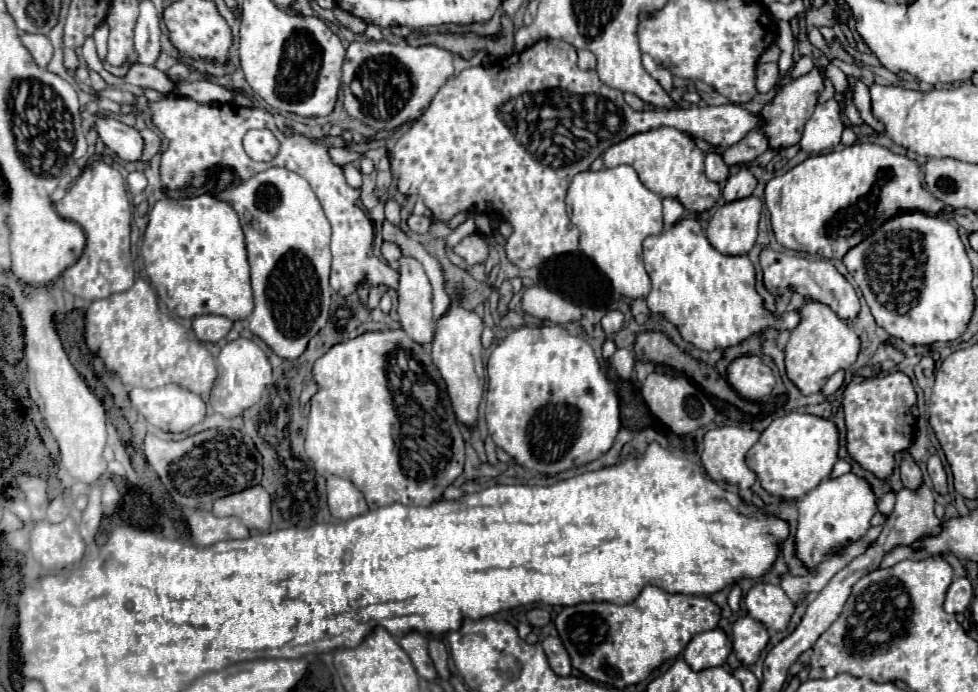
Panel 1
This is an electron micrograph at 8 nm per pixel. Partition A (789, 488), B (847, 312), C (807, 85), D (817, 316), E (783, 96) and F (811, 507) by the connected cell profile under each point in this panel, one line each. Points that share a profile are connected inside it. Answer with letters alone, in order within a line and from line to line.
A
B
C E
D
F

